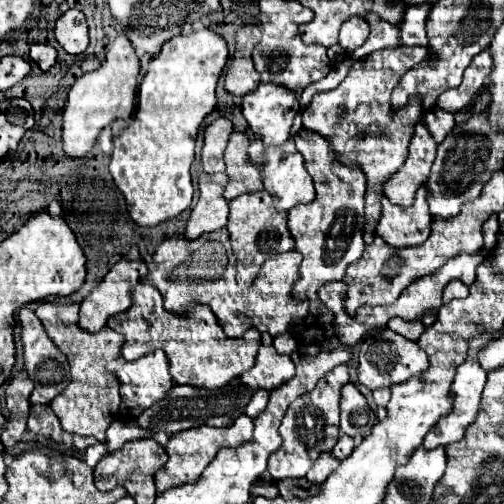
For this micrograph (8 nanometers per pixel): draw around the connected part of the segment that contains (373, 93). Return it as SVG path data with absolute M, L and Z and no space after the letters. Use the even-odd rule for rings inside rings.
M386 48L378 50L364 60L356 60L342 80L342 84L330 92L314 94L312 102L302 114L302 126L310 132L324 136L338 162L350 164L350 154L354 154L354 164L366 174L368 188L382 188L384 182L400 168L408 156L408 144L414 136L414 126L422 116L422 106L412 100L398 112L390 112L390 94L400 82L402 74L422 60L426 60L426 48Z

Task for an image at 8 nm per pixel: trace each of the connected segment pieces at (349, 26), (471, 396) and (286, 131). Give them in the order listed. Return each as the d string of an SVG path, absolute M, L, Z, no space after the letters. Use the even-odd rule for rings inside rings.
M352 16L350 20L346 20L344 24L342 24L342 28L340 28L340 46L348 52L352 52L352 50L356 50L356 48L360 48L364 42L366 42L366 38L368 38L368 34L370 34L370 26L366 24L366 20L364 18L360 18L360 16Z
M502 330L498 332L484 332L482 336L472 336L470 338L470 358L466 358L466 364L462 364L456 372L456 378L454 378L454 408L448 416L444 416L442 420L438 420L438 424L434 424L434 428L430 428L430 432L426 434L426 440L422 442L428 450L430 448L436 448L436 446L448 446L450 442L458 442L462 436L464 436L464 430L466 426L470 426L476 416L478 416L478 408L480 408L480 396L482 396L482 390L484 390L484 384L486 384L486 372L482 370L482 366L478 364L478 352L482 348L486 348L488 342L494 342L502 336Z
M260 84L248 96L242 96L242 114L264 146L288 142L298 108L296 96L276 84Z

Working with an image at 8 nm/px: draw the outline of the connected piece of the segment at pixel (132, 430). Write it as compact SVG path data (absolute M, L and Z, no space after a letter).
M116 420L108 428L108 446L110 450L118 450L122 444L136 440L136 438L146 438L146 436L150 436L150 432L146 432L144 428L138 428L138 424Z

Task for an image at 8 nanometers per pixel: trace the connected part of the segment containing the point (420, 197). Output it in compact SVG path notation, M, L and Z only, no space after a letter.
M422 186L410 208L398 208L382 198L382 218L376 226L376 234L392 248L418 246L428 238L430 222L432 216L428 212L426 186Z

